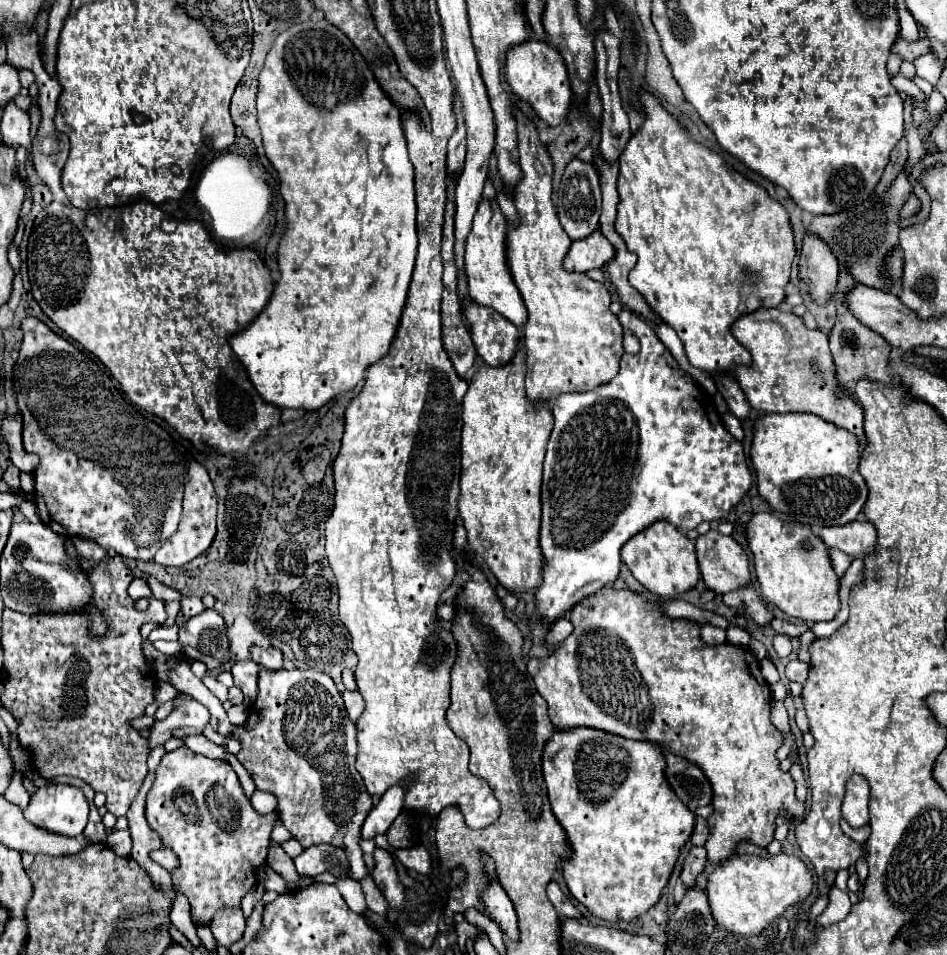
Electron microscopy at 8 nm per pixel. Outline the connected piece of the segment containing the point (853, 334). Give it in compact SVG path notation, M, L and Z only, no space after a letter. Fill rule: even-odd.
M840 272L838 294L834 296L834 302L838 308L838 322L834 324L834 328L830 332L830 352L832 352L834 364L836 364L836 386L838 386L836 394L840 394L840 396L854 394L856 382L862 378L868 378L872 382L882 382L882 384L892 382L892 376L888 374L888 360L890 360L888 342L880 340L880 334L874 334L870 328L860 324L852 314L848 314L848 310L844 306L844 294L852 286L856 286L852 282L852 278L848 278L848 274Z

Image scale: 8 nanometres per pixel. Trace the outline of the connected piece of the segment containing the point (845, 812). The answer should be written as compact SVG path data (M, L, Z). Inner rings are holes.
M854 774L848 778L842 802L842 818L852 828L862 828L868 824L868 794L870 784L864 780L864 776Z

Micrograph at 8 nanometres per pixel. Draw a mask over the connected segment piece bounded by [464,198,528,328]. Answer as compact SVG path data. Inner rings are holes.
M496 198L480 200L480 206L474 214L472 234L468 236L466 254L464 254L464 266L466 266L466 274L468 274L468 292L474 302L478 302L480 306L494 308L514 326L522 328L526 324L528 314L526 314L526 306L522 302L518 288L514 286L514 280L512 280L508 264L506 264L504 234L506 234L506 218L502 216L502 212L498 208Z

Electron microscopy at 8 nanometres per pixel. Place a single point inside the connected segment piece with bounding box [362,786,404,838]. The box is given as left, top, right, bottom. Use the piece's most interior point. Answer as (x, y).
(381, 817)

